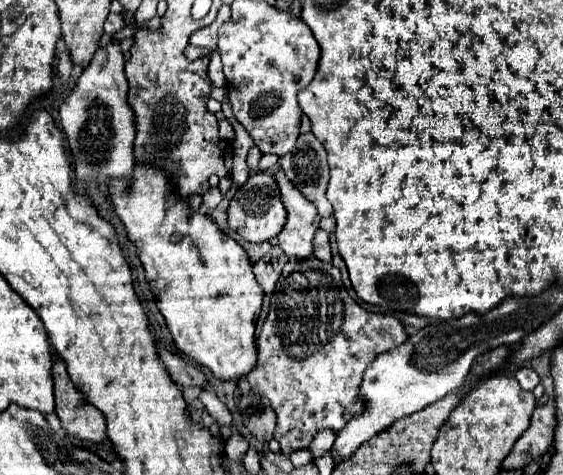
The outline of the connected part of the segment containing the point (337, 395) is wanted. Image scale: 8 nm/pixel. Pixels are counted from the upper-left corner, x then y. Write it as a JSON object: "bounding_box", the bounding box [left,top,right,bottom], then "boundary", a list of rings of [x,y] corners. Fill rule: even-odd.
{"bounding_box":[246,257,408,455],"boundary":[[[316,257],[288,261],[280,277],[280,287],[286,291],[272,293],[270,311],[256,339],[258,363],[246,375],[246,379],[256,393],[270,399],[272,409],[278,417],[274,439],[280,443],[282,453],[290,455],[296,449],[308,447],[318,431],[340,431],[354,415],[360,415],[362,403],[358,401],[358,387],[366,365],[372,363],[376,355],[402,345],[408,337],[396,317],[368,313],[366,309],[362,309],[342,285],[340,271],[330,263],[318,261]]]}

